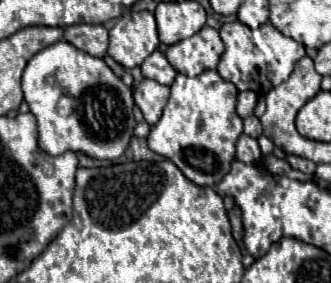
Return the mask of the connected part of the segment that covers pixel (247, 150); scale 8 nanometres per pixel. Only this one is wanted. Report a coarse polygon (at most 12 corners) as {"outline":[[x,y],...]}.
{"outline":[[242,135],[236,145],[236,159],[256,165],[262,157],[258,141]]}

